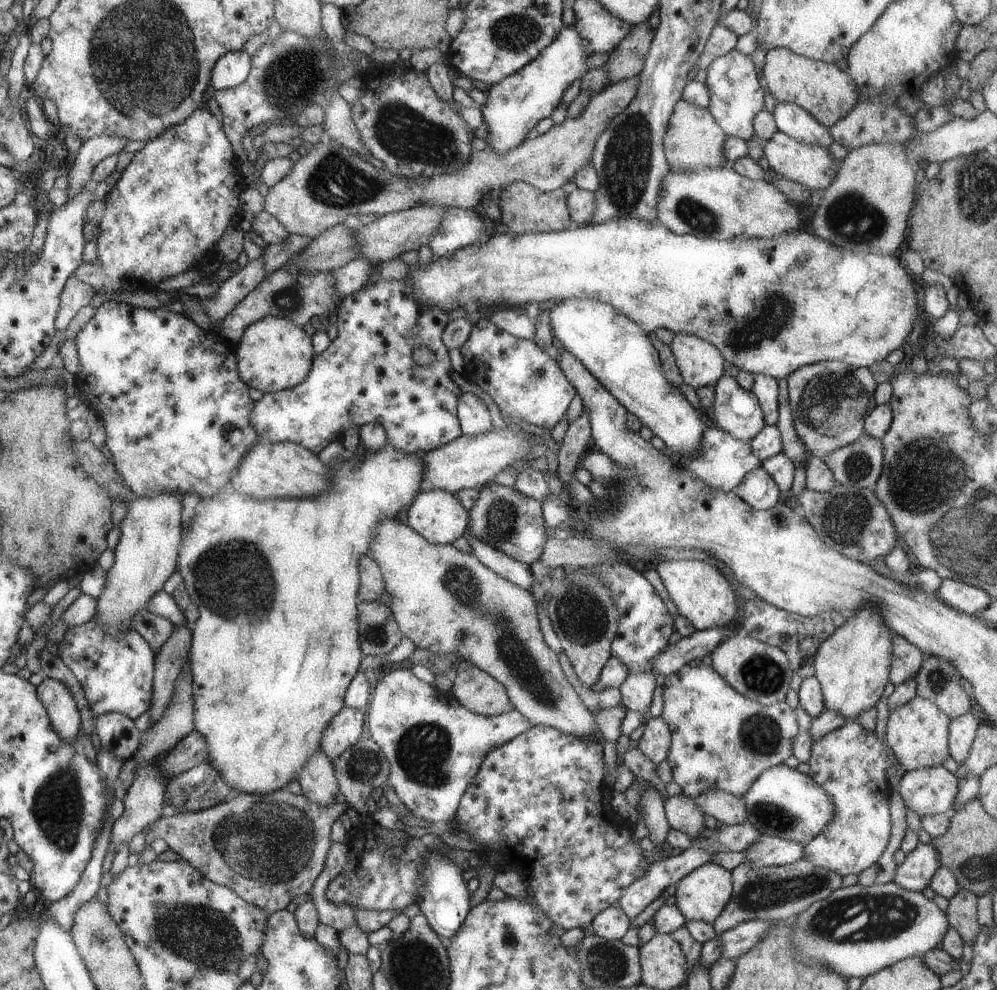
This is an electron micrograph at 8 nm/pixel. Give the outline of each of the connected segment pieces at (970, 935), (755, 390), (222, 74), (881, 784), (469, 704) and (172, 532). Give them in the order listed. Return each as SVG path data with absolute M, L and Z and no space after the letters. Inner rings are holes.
M960 887L949 899L950 905L946 910L950 927L960 934L963 943L970 945L973 945L974 938L981 928L977 918L978 898L974 892L968 892Z
M766 374L756 375L751 392L756 396L762 408L766 425L776 425L779 420L780 406L780 402L778 402L778 394L780 394L778 380Z
M243 49L242 51L228 52L218 60L213 68L214 90L231 88L242 84L251 70L251 57Z
M848 721L841 728L818 738L811 747L811 758L808 762L810 773L807 774L818 784L834 802L834 820L828 827L804 847L804 859L813 866L828 868L840 876L860 875L866 868L873 866L882 856L890 842L892 820L890 813L891 786L886 778L888 768L897 764L892 748L877 737L875 730L864 730L858 722Z
M463 659L454 670L450 690L458 704L478 715L495 716L515 710L500 681Z
M174 490L146 498L136 496L127 505L126 516L119 525L122 537L114 548L115 562L107 572L102 594L96 598L96 616L112 636L131 629L130 620L136 612L146 610L148 600L165 587L167 579L177 572L177 561L184 539L182 528L182 496Z

